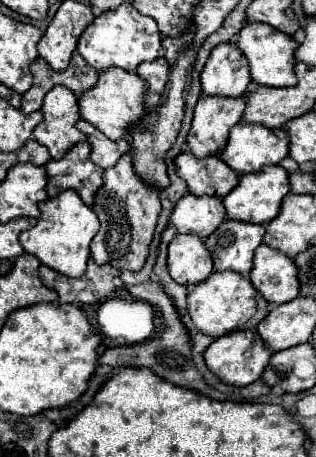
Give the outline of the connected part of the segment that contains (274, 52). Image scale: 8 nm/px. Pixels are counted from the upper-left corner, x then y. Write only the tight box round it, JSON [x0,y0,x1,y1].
[238,22,298,88]

